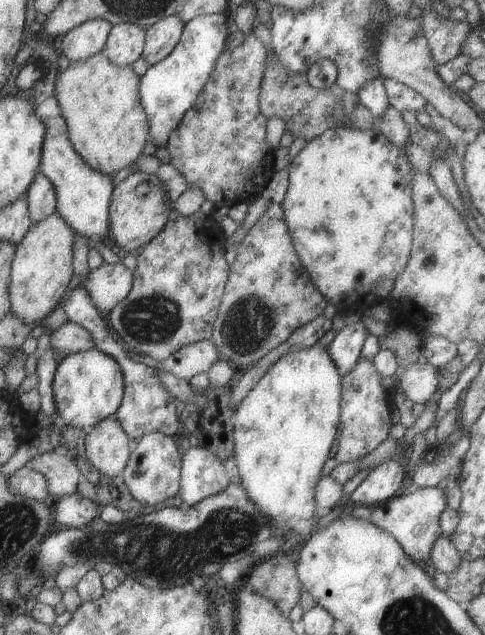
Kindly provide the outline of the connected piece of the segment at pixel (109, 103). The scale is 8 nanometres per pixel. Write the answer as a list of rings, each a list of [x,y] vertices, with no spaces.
[[[99,52],[83,61],[73,61],[64,71],[58,71],[53,95],[57,100],[60,116],[67,128],[67,137],[75,153],[93,171],[112,177],[119,169],[130,166],[141,154],[148,141],[147,115],[139,101],[138,77],[131,66],[115,67]]]

